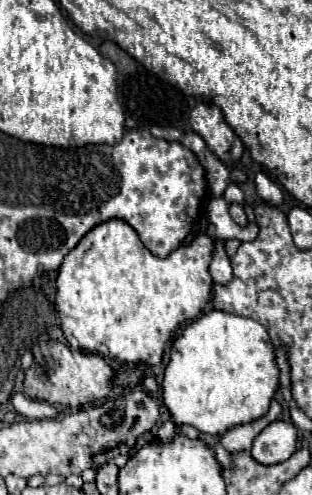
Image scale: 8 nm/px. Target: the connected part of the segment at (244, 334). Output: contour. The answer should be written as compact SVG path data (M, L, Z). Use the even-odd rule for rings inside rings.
M223 310L203 314L173 340L161 386L173 420L211 436L265 416L279 388L279 370L267 330L251 318Z

